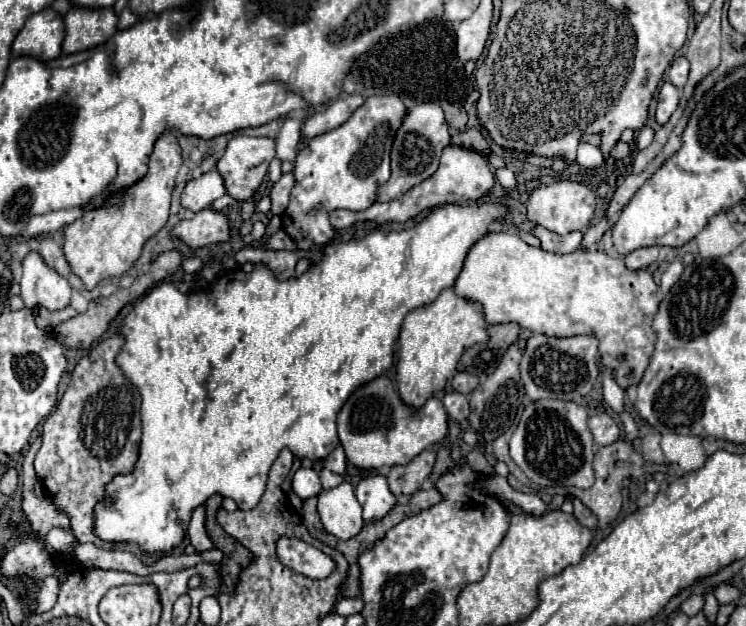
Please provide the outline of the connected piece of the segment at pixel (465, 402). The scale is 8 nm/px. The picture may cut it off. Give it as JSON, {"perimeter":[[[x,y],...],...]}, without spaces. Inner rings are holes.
{"perimeter":[[[457,391],[447,393],[443,399],[443,405],[445,405],[445,409],[453,421],[463,423],[469,415],[469,399],[463,393],[457,393]]]}

